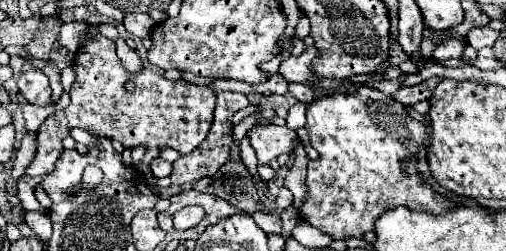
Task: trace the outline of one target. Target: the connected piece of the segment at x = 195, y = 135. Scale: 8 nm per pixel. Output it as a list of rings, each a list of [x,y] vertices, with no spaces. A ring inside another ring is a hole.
[[[88,23],[80,35],[80,47],[76,51],[72,69],[76,73],[76,81],[70,89],[70,105],[64,111],[50,115],[40,125],[38,151],[34,161],[26,167],[28,177],[46,175],[52,171],[58,155],[62,153],[62,139],[72,127],[118,139],[130,149],[136,145],[148,145],[148,151],[138,165],[140,171],[150,167],[150,161],[160,155],[164,145],[176,149],[180,155],[192,153],[210,131],[214,121],[216,93],[208,85],[194,85],[184,79],[170,81],[160,73],[152,73],[150,69],[144,69],[140,75],[130,75],[116,55],[116,41],[104,37],[98,25]],[[130,79],[134,81],[134,89],[126,91],[124,85]]]

